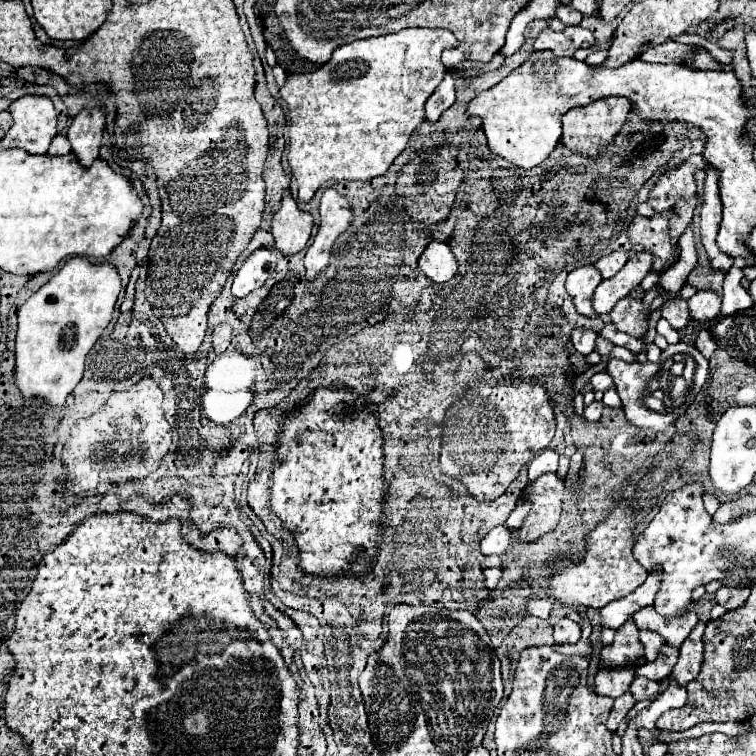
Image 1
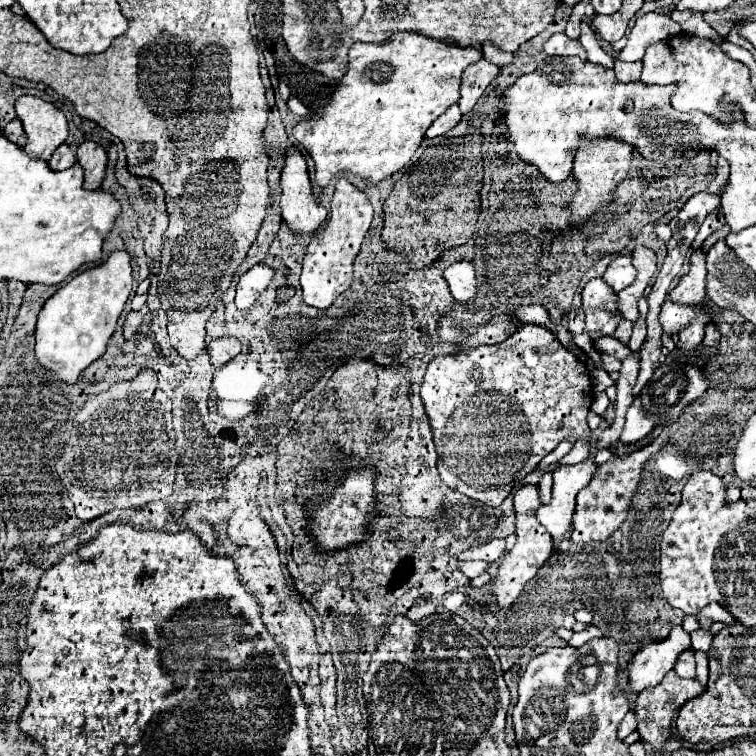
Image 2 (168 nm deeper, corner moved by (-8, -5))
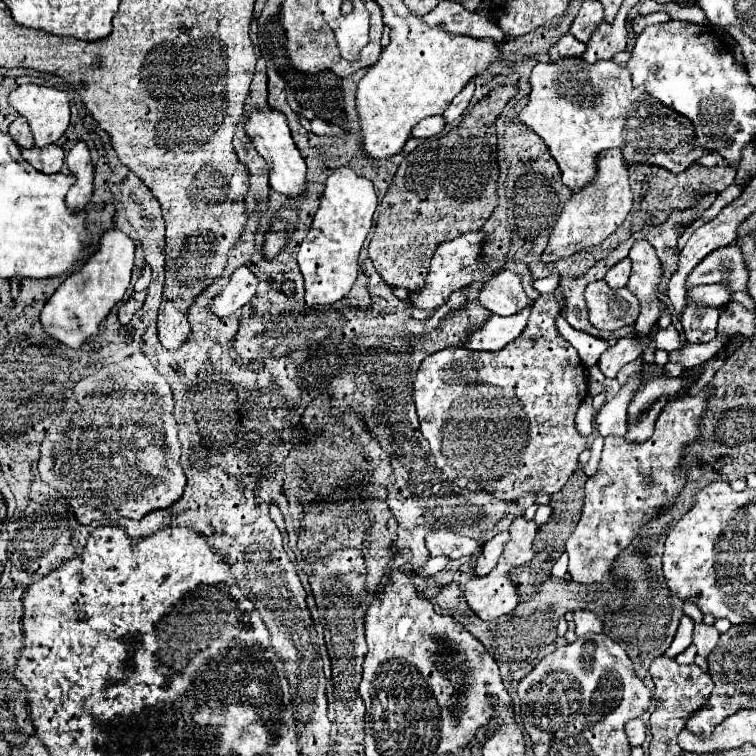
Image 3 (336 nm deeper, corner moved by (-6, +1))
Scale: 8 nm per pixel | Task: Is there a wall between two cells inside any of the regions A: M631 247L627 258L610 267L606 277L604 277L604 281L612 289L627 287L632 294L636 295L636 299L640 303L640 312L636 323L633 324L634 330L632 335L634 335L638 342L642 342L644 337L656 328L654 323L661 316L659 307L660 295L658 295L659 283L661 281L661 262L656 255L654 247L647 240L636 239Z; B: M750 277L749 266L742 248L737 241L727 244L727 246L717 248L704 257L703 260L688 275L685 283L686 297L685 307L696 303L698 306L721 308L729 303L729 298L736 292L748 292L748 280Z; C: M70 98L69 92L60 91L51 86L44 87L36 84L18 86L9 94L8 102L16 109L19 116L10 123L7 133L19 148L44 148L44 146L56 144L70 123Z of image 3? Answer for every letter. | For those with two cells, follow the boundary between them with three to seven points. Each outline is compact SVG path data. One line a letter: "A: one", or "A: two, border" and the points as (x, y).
A: two, border (628, 256), (631, 261), (631, 271), (628, 274), (627, 286)
B: two, border (687, 289), (698, 284), (721, 282), (733, 292)
C: two, border (19, 116), (21, 115), (27, 122), (35, 146)

